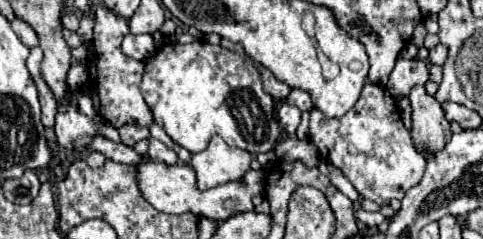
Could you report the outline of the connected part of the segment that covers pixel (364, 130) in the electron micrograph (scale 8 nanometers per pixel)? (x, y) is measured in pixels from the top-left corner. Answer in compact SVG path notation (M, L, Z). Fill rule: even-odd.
M366 82L358 102L342 118L328 118L314 108L310 112L310 136L322 160L330 160L340 168L358 194L378 206L388 206L390 200L404 198L418 184L418 170L422 170L424 156L416 150L410 132L404 128L390 92L382 86Z

